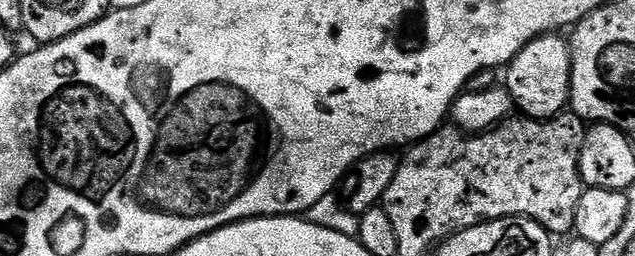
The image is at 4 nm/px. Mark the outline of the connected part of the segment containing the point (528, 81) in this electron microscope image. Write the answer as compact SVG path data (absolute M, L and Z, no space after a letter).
M551 32L534 38L522 47L522 51L505 67L504 89L510 94L510 101L518 106L523 115L535 120L554 120L559 117L562 105L567 105L570 96L570 58L565 37Z

